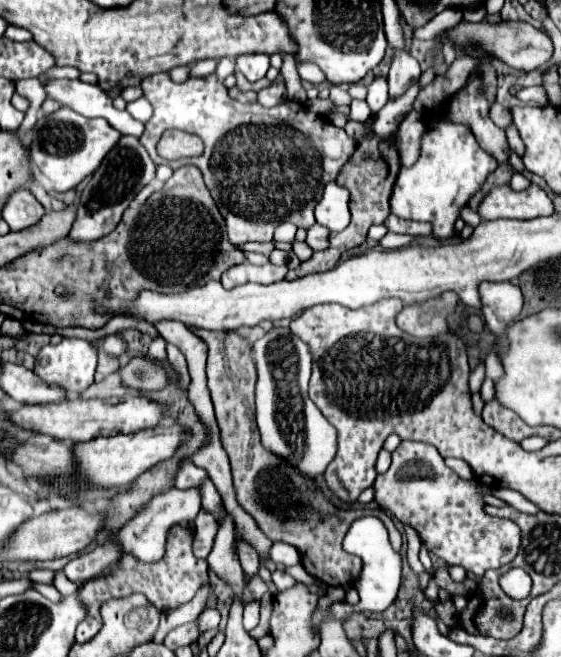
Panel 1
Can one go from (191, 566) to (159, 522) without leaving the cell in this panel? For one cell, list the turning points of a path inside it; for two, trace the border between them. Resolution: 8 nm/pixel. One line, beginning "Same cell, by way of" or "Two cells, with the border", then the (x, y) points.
Two cells, with the border (122, 558), (132, 555), (136, 560), (143, 563), (151, 564), (157, 562), (166, 553), (170, 530), (176, 524), (193, 523)

